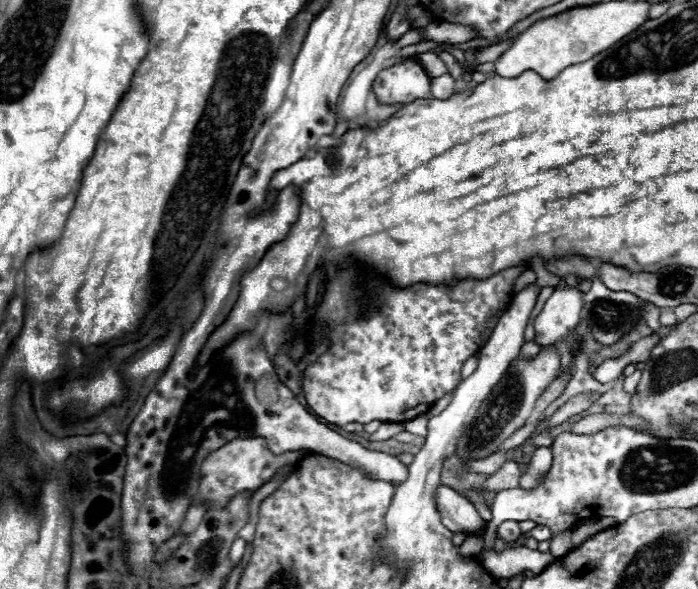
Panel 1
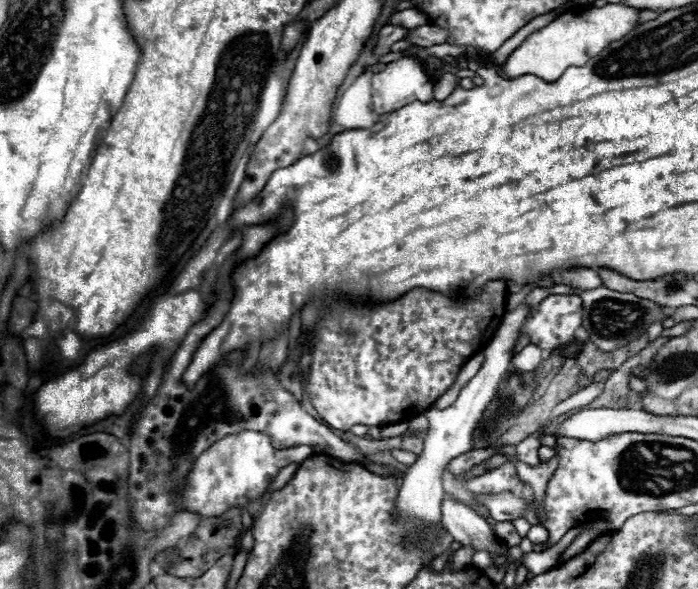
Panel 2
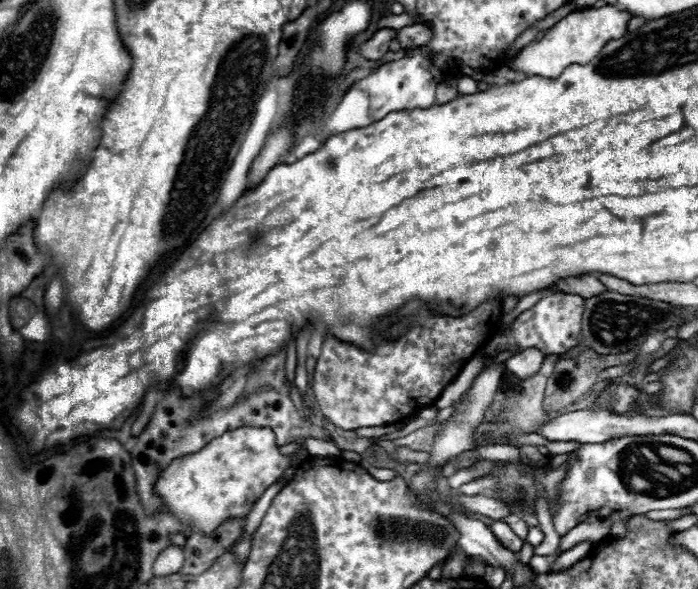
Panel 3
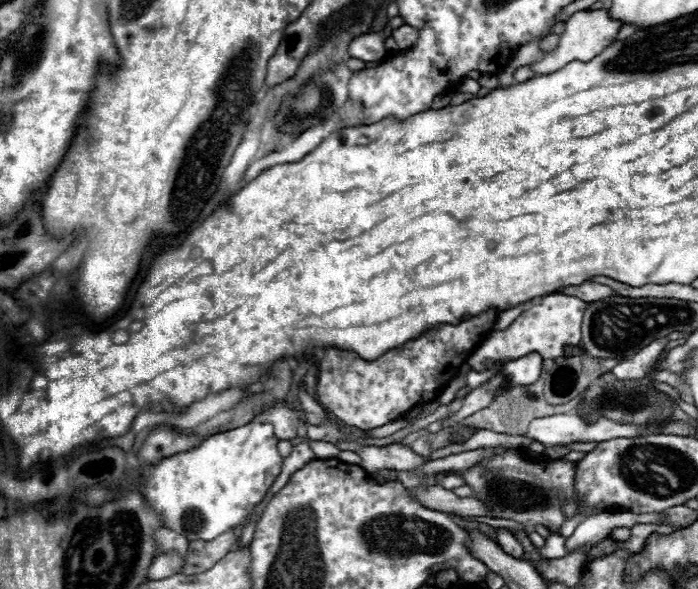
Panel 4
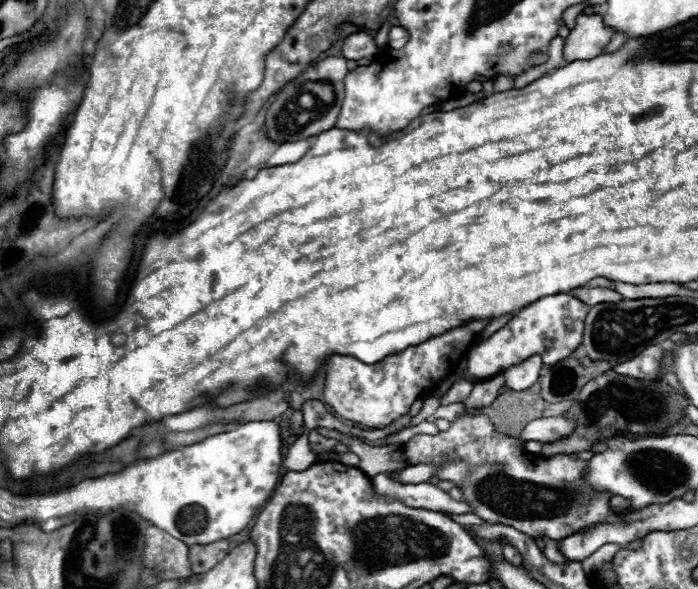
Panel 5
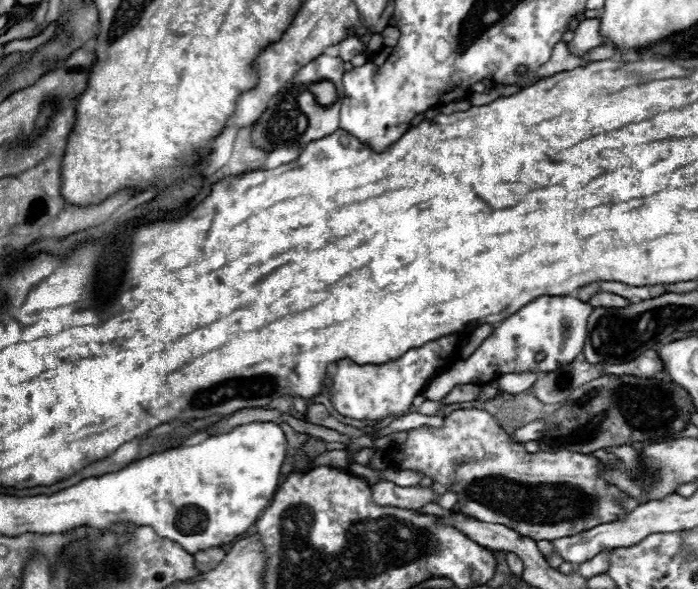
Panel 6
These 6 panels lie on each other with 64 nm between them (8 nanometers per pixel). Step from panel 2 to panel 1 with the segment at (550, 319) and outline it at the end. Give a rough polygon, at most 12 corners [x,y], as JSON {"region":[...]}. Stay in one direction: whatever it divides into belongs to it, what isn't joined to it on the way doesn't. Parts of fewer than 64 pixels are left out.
{"region":[[554,290],[534,318],[546,348],[580,324],[580,290]]}

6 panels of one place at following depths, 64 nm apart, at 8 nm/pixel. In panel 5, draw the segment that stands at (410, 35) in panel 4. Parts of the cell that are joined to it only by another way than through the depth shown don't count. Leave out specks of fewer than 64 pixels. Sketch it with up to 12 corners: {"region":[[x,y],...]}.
{"region":[[400,26],[390,28],[390,48],[402,48],[408,32]]}

